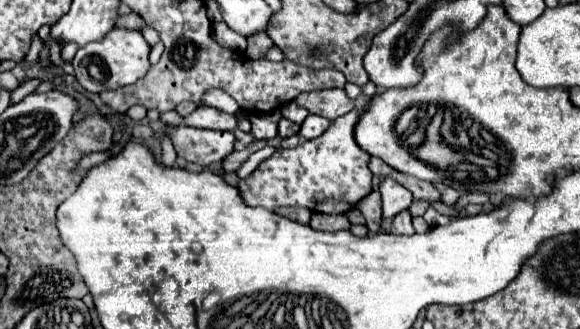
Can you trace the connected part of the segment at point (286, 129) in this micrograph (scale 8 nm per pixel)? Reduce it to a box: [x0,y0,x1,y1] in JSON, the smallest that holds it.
[278,118,300,138]

